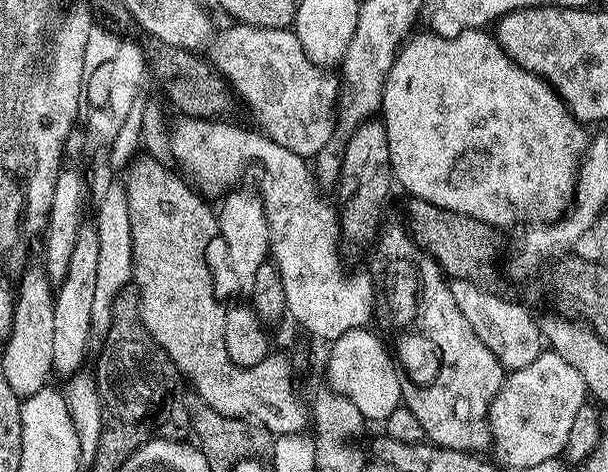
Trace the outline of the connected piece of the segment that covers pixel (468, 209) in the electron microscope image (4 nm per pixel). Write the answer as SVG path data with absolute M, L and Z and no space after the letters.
M468 29L456 37L438 37L431 31L413 36L396 55L396 61L390 67L390 75L384 84L384 104L382 120L386 127L386 139L390 143L390 163L395 184L418 201L429 201L439 209L449 209L452 213L461 213L473 217L491 227L512 225L515 221L528 223L551 223L559 221L568 212L572 195L576 191L576 174L580 172L580 163L588 152L589 134L584 134L585 126L568 111L567 105L559 93L542 77L516 64L496 41L491 32L484 29Z

